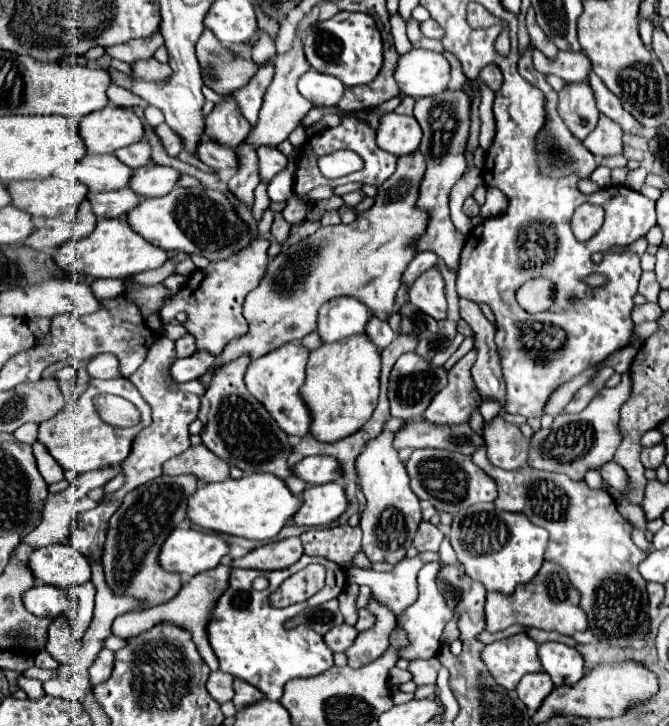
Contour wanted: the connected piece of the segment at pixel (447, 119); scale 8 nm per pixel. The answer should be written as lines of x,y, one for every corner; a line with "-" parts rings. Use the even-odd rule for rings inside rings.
443,91
435,97
419,99
415,103
415,119
423,129
423,139
419,151
425,155
425,175
419,185
417,209
425,209
429,213
429,223
425,233
415,241
417,251
433,251
437,253
445,265
457,273
459,269
459,253
465,243
465,235
455,229
449,217
449,193
453,185
461,179
467,163
463,157
463,149
469,137
469,107
471,101
463,91

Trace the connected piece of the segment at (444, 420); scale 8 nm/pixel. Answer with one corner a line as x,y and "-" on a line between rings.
467,353
453,369
449,371
449,383
441,389
429,407
423,413
423,419
433,425
459,425
469,423
475,409
481,407
479,391
471,377
471,367
477,359
477,353

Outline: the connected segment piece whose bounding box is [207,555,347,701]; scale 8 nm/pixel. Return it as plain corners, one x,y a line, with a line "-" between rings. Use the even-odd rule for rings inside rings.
303,555
295,565
283,571
261,573
261,571
251,571
251,569
231,569
229,587
217,599
217,605
213,607
211,619
207,623
209,643
219,659
221,671
231,673
237,679
251,683
273,701
279,701
279,697
283,695
283,687
289,679
313,677
327,671
333,665
333,651
325,645
323,637
305,625
299,625
295,629
285,629
285,621
301,613
309,605
321,605
329,599
335,599
343,591
347,577
343,577
343,569
339,567
339,587
337,587
337,579
335,579
337,567
339,565
333,565
333,561
325,557
-
309,563
321,563
327,569
325,587
299,605
291,605
287,609
273,609
269,605
269,593
275,591
285,579
289,578
289,575
293,575
295,571
301,571
-
259,575
265,575
269,579
269,587
265,591
255,591
251,587
253,577
259,577

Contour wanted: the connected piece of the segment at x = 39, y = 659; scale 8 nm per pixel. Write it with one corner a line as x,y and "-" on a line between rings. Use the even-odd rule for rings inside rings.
39,651
35,655
35,665
41,669
51,669
51,671
57,671
57,667
59,667
59,663
47,651

